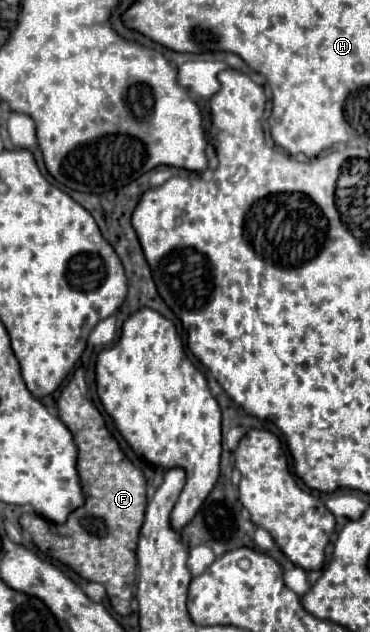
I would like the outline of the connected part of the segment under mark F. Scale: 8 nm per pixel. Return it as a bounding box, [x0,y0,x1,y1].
[19,368,147,616]

